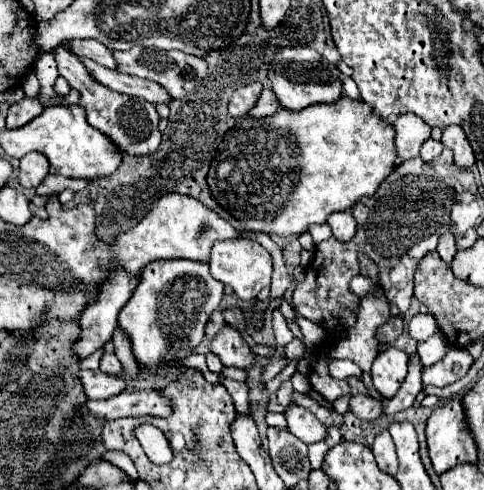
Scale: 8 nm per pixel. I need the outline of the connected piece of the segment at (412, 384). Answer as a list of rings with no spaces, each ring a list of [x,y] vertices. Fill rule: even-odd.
[[[414,355],[414,357],[410,359],[408,375],[406,375],[406,379],[404,379],[398,395],[392,397],[390,401],[386,401],[386,399],[382,401],[386,415],[394,415],[394,413],[398,413],[398,411],[404,411],[404,409],[412,407],[416,395],[418,395],[420,389],[422,389],[422,379],[420,379],[420,377],[422,377],[422,365],[418,363],[418,355]]]

